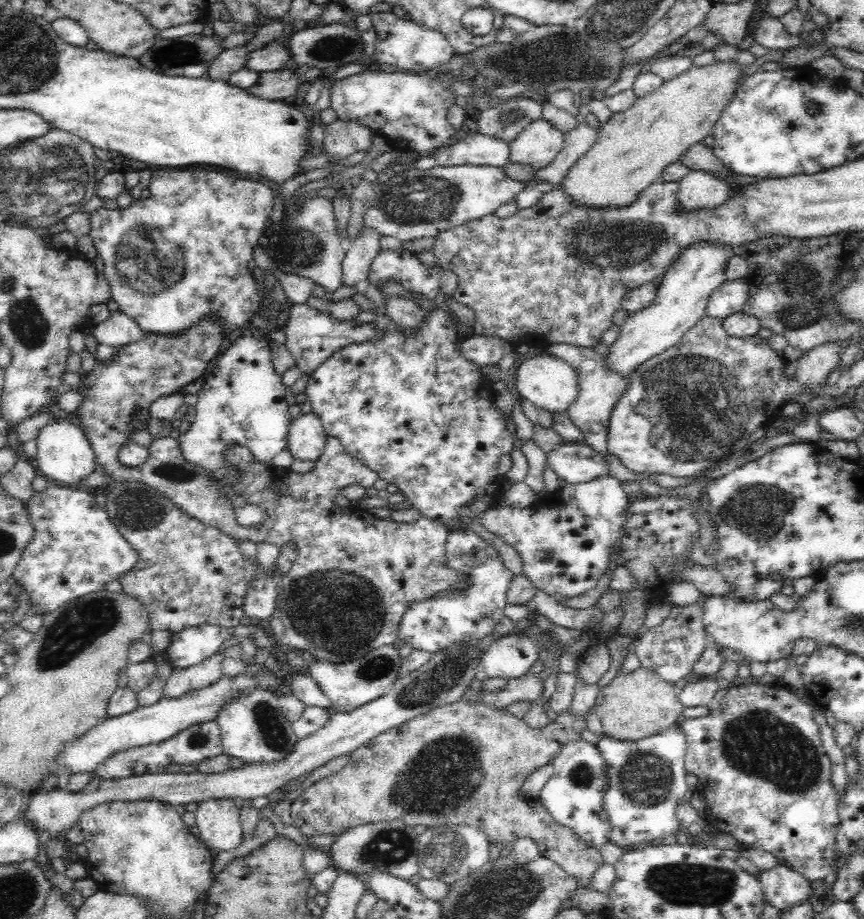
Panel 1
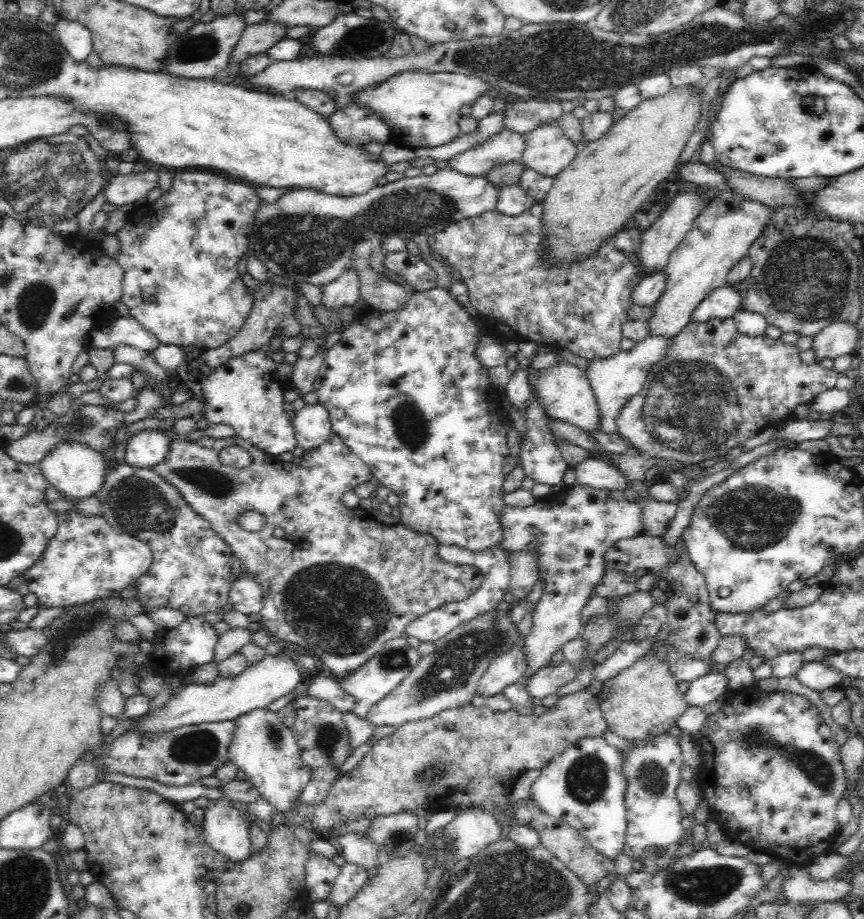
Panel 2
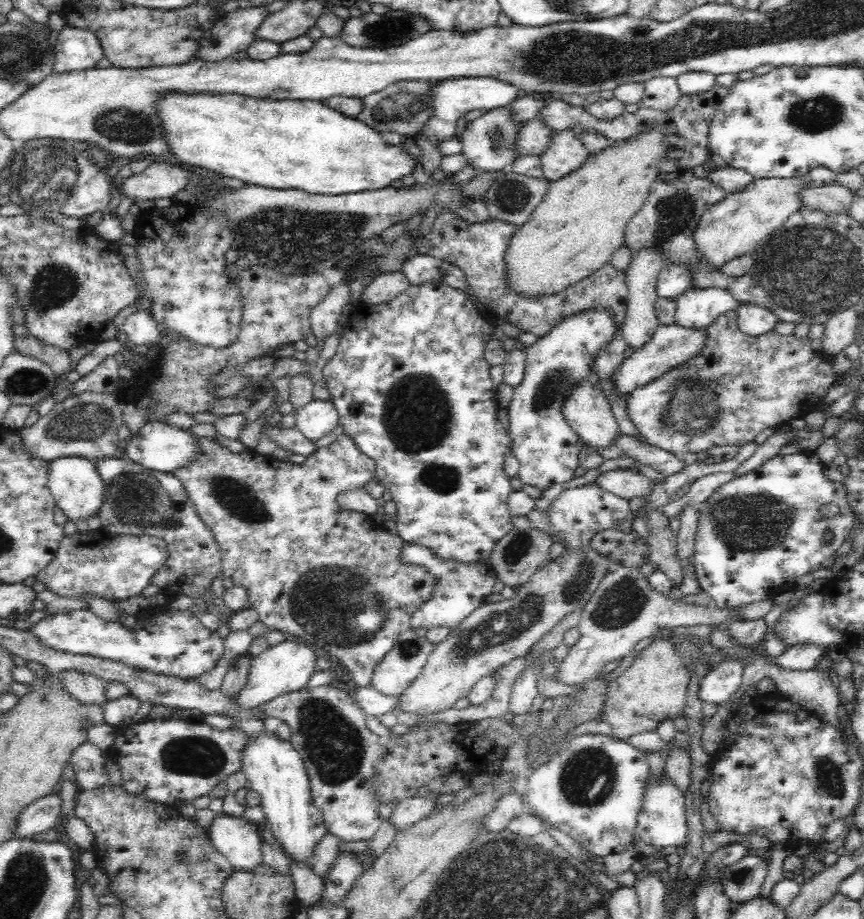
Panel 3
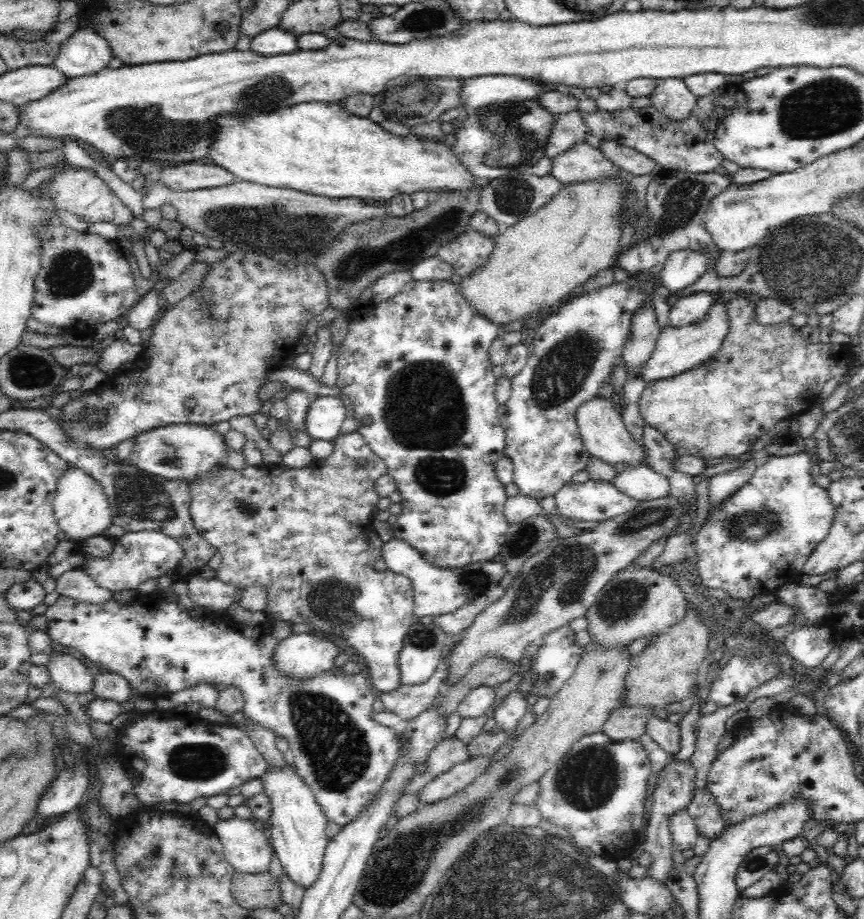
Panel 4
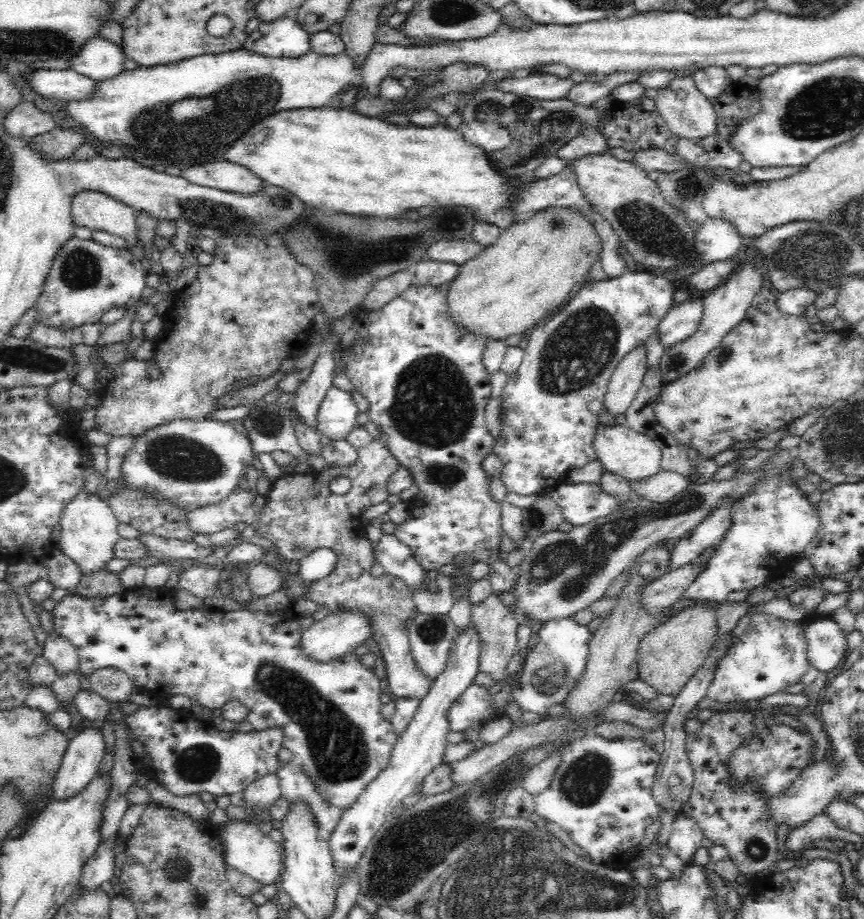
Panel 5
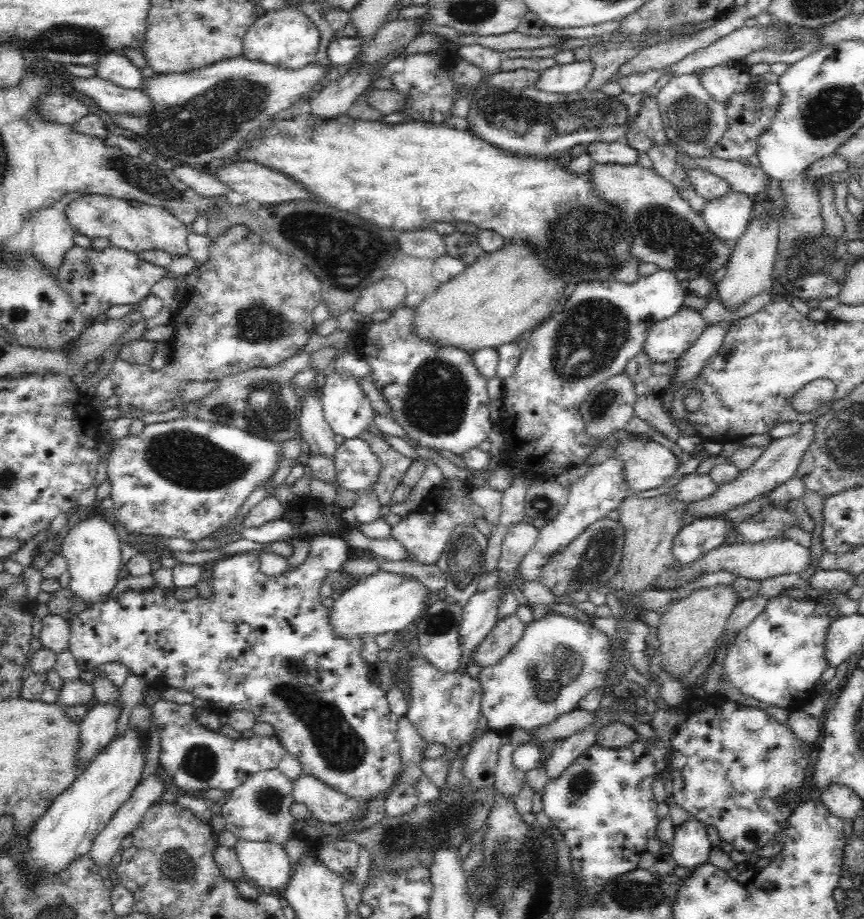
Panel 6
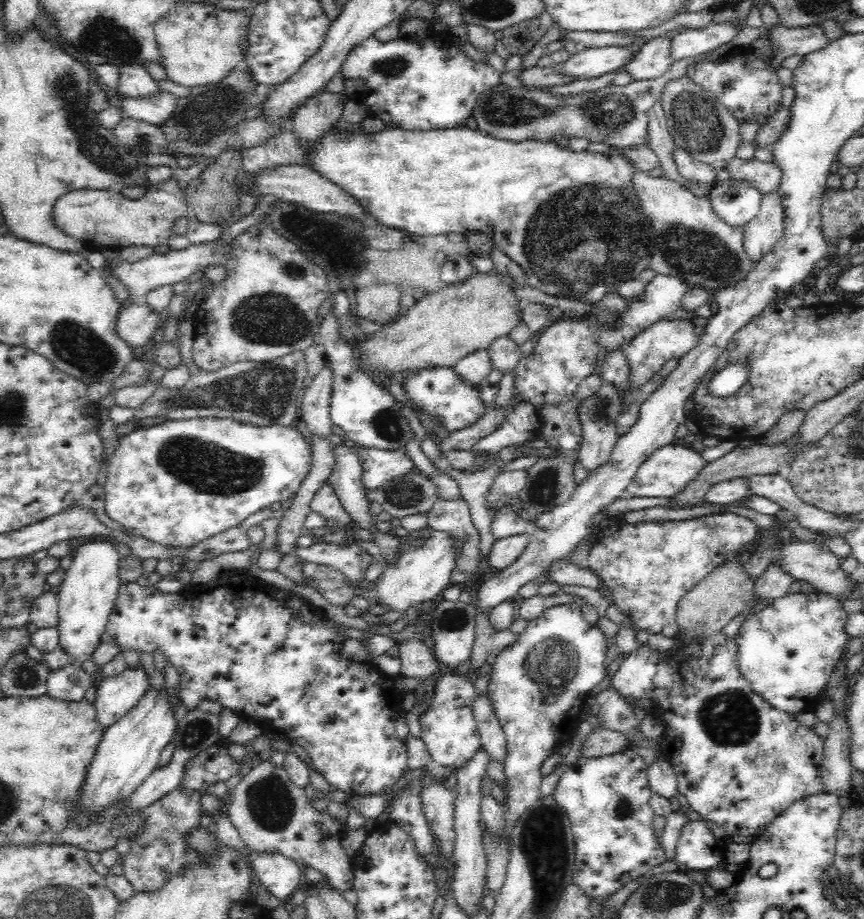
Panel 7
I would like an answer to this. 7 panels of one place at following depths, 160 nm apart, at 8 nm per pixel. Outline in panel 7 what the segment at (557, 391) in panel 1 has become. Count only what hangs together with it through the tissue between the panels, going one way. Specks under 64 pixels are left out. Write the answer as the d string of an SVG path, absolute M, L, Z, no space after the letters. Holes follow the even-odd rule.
M670 444L662 446L637 468L637 476L632 479L626 490L627 496L644 496L644 498L670 498L682 492L684 486L703 470L704 459L699 452L686 445Z

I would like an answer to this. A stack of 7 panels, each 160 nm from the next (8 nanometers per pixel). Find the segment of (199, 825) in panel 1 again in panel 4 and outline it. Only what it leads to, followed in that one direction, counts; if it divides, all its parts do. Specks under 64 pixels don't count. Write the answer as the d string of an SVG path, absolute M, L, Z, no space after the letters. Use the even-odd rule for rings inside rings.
M234 816L229 820L220 820L213 826L226 860L235 872L262 874L270 866L273 849L269 833L256 828L254 822Z

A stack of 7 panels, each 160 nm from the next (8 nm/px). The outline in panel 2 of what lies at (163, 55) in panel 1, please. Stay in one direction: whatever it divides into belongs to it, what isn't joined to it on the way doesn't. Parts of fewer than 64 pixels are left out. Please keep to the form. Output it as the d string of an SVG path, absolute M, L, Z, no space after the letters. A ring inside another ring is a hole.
M242 14L216 17L209 23L196 23L168 46L168 54L164 58L164 72L192 80L213 79L218 71L228 67L230 55L245 27Z

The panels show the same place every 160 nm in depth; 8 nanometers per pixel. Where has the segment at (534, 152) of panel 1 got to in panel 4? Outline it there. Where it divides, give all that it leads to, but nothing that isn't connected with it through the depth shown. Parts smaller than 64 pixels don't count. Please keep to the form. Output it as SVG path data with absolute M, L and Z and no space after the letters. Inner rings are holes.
M585 141L576 142L568 150L550 159L550 175L563 185L611 178L618 176L620 170L621 168L604 158L600 149Z

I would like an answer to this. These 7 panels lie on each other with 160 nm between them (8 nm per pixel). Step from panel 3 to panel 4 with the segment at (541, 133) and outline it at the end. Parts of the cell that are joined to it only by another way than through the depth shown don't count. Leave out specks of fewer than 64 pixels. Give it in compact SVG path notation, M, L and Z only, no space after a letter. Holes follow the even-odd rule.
M578 111L556 116L556 122L549 131L549 140L544 146L544 157L552 159L558 156L570 146L574 146L576 142L584 141L585 134L588 133L588 128Z

